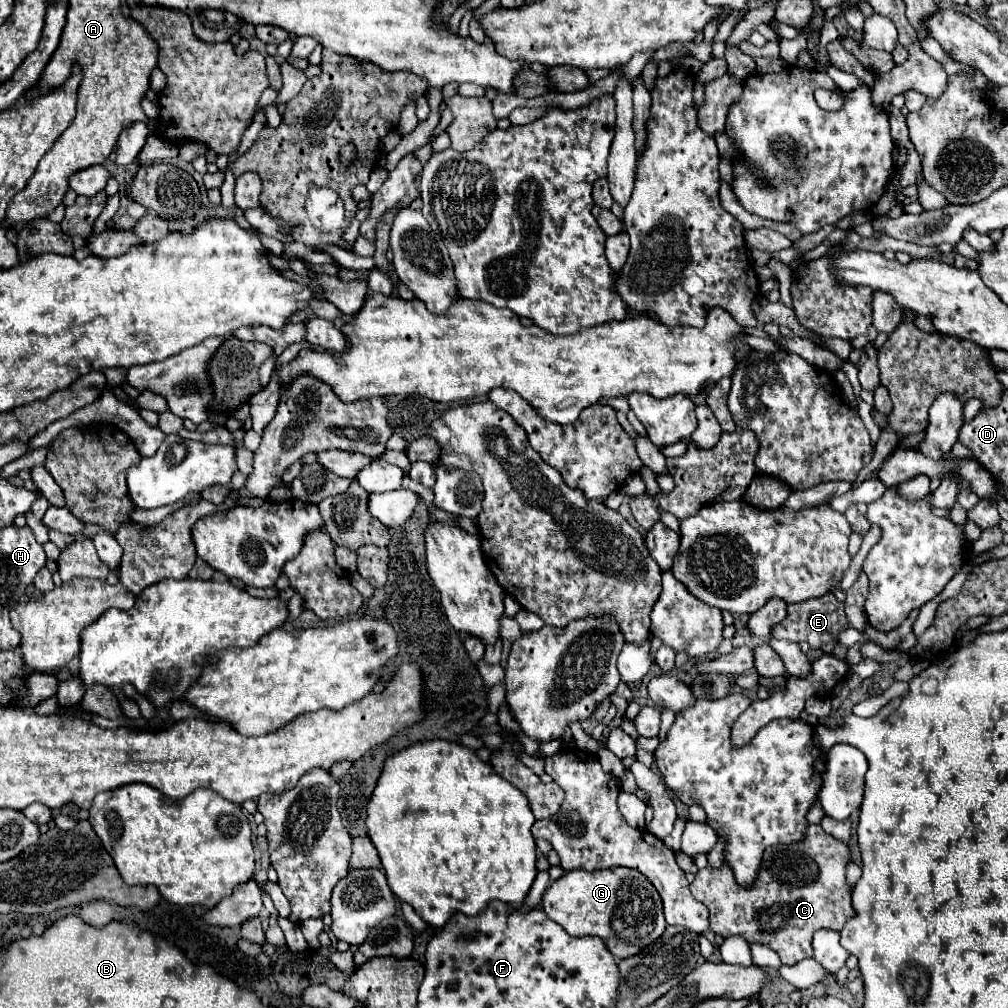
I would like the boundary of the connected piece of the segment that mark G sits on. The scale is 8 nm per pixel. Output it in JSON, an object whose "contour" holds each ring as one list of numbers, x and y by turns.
{"contour":[[611,867,593,873,567,871,543,893,541,907,569,935,601,937,617,959,637,955,643,947,659,939,667,927,657,889,639,871,627,867]]}

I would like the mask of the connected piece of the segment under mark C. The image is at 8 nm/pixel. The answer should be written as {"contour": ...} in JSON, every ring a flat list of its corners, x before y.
{"contour":[[809,825,807,837,801,843,795,845,777,845,769,847,763,855,763,863,759,869,759,877,753,889,743,889,735,883,733,871,729,865,723,865,721,869,705,867,697,873,695,881,689,885,693,897,709,907,711,911,711,929,723,937,729,935,741,935,749,943,761,943,771,947,785,965,795,965,807,957,813,957,811,937,817,929,835,929,841,931,849,917,853,917,855,909,851,903,853,887,845,879,845,867,851,861,849,845,831,837,823,831,821,825]]}

